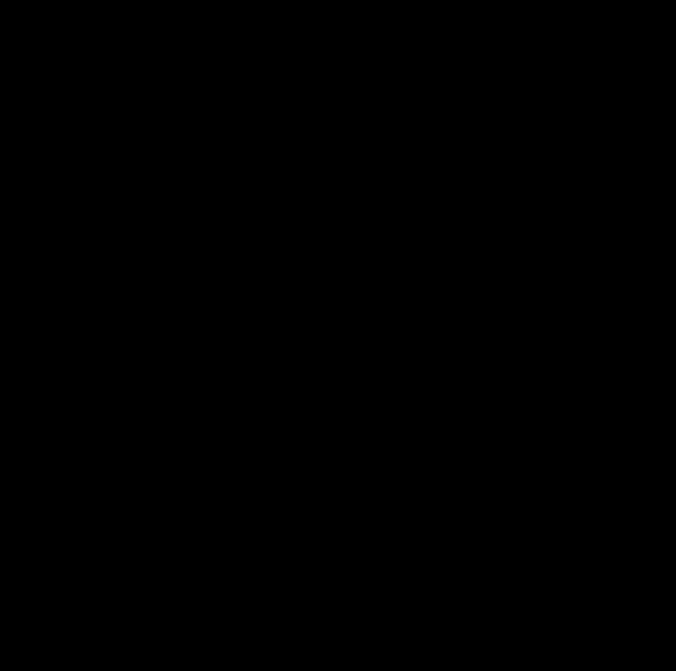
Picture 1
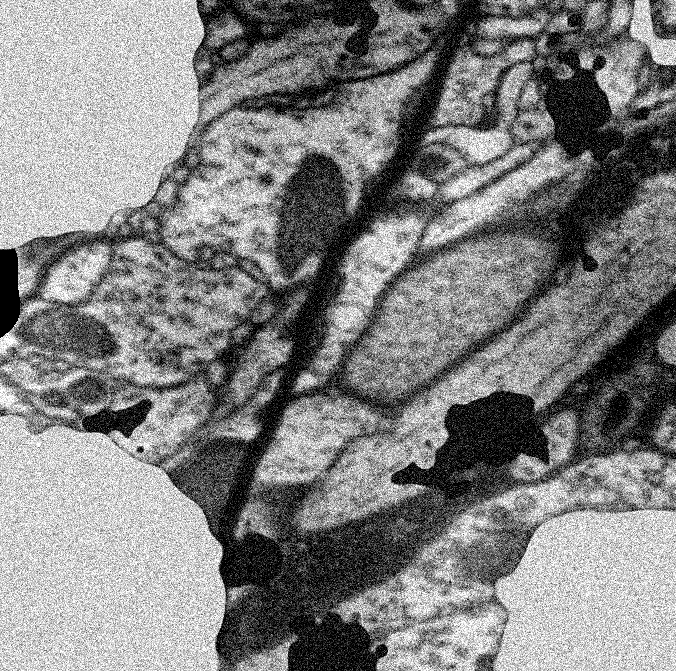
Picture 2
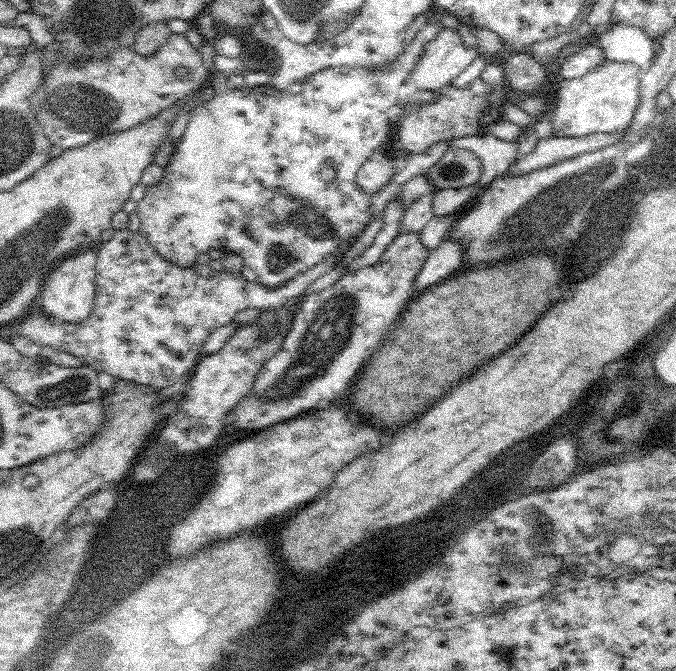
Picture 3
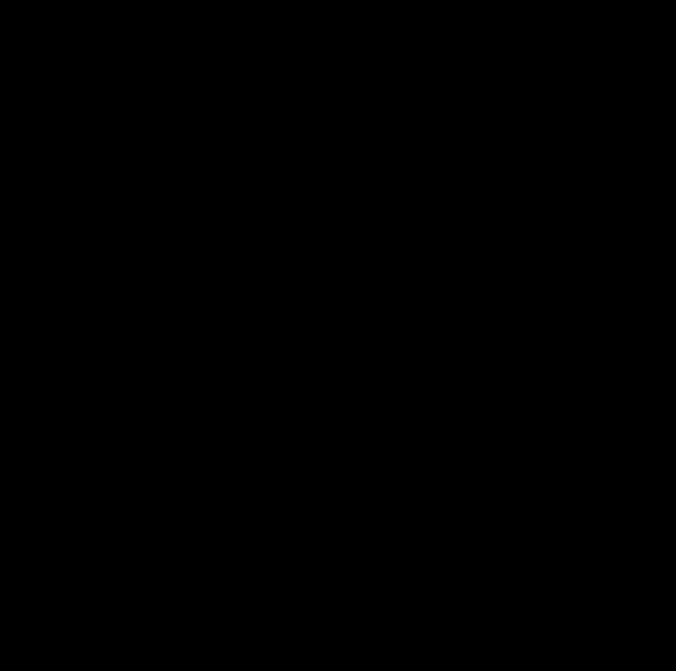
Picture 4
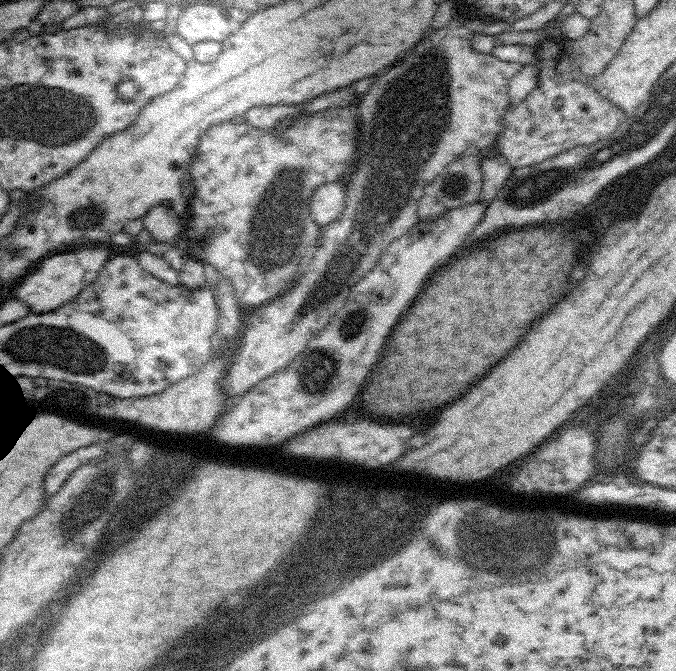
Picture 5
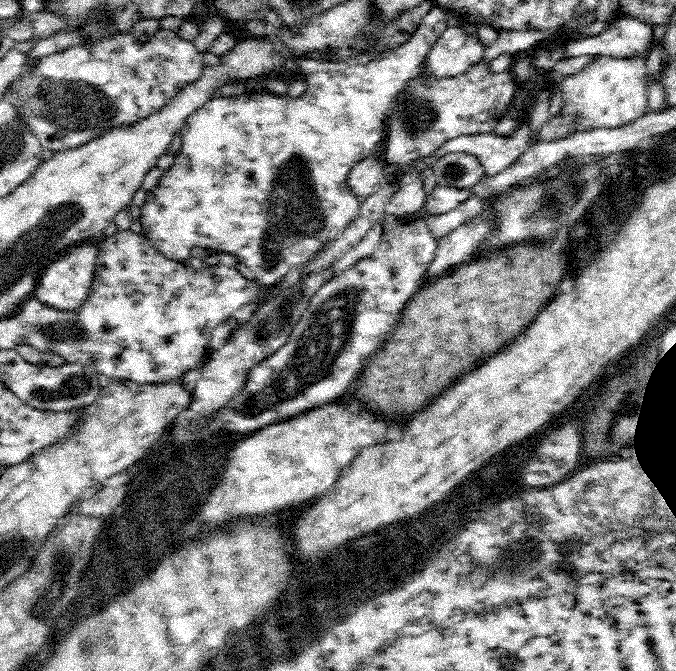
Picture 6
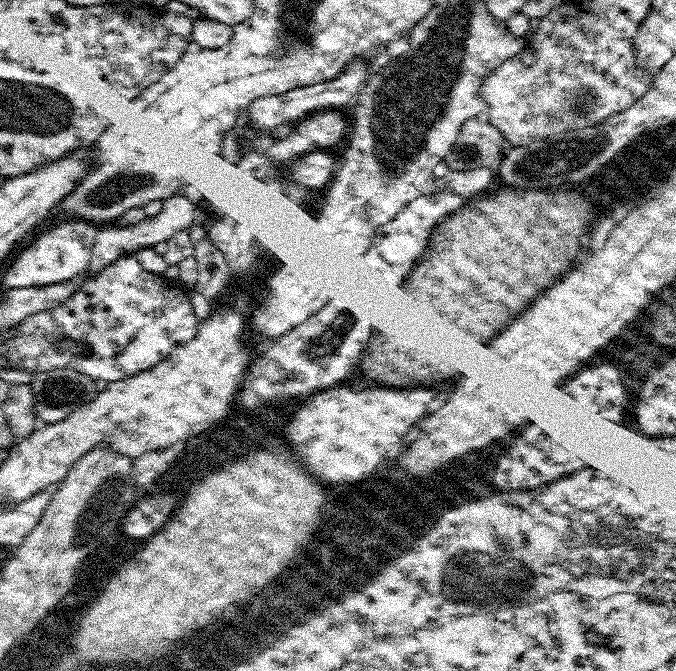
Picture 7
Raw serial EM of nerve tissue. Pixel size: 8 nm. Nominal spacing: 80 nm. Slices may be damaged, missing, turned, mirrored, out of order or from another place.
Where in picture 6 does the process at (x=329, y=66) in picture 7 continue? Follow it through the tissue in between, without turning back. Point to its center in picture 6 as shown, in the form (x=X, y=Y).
(x=2, y=249)

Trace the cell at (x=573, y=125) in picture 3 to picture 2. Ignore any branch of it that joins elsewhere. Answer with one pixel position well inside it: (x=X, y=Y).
(x=604, y=78)

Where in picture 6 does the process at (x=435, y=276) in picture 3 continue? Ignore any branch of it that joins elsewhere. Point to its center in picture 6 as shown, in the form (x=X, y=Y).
(x=455, y=246)

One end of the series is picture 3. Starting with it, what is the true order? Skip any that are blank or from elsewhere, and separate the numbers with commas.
3, 6, 2, 5, 7

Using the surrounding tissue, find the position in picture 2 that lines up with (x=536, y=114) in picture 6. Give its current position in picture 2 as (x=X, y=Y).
(x=520, y=108)

